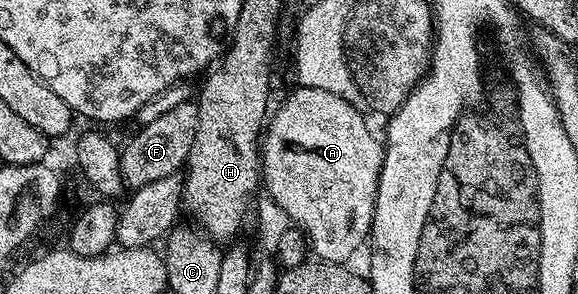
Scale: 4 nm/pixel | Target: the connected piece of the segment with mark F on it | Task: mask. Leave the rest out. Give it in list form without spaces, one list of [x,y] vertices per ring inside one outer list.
[[[189,101],[162,113],[162,117],[143,124],[140,132],[120,151],[120,168],[125,188],[135,189],[179,172],[187,164],[188,154],[198,134],[198,105]]]

